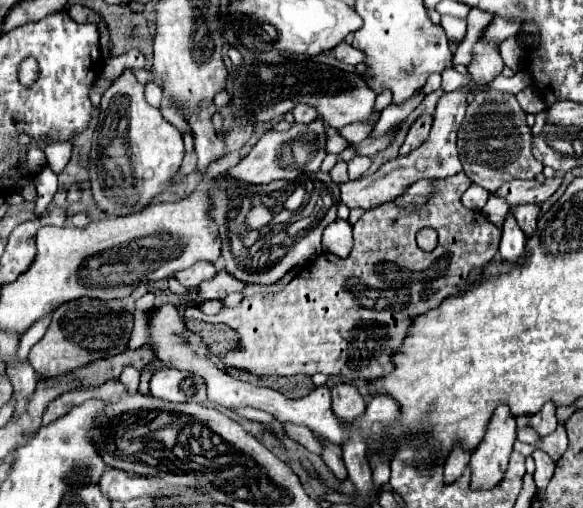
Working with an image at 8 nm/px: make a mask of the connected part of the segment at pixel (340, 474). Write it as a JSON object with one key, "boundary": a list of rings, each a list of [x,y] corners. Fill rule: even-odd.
{"boundary":[[[320,438],[320,442],[324,444],[324,450],[322,450],[320,456],[326,462],[326,466],[334,472],[334,476],[338,480],[346,480],[348,476],[346,476],[346,468],[344,468],[344,462],[342,462],[342,450],[340,450],[340,446],[336,446],[336,444],[328,442],[328,440],[322,440],[322,438]]]}

